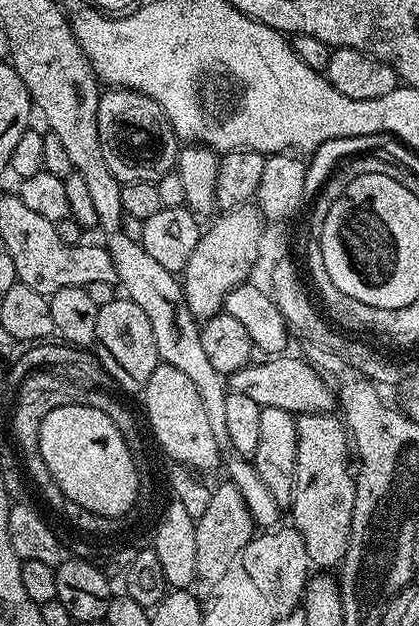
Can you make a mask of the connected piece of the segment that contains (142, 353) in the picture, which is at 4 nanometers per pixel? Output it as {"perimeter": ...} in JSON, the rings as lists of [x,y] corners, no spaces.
{"perimeter":[[[116,298],[113,302],[99,305],[97,334],[93,352],[103,364],[103,372],[111,375],[127,392],[142,393],[147,387],[153,370],[160,364],[157,342],[153,342],[153,326],[141,311],[137,302]]]}

